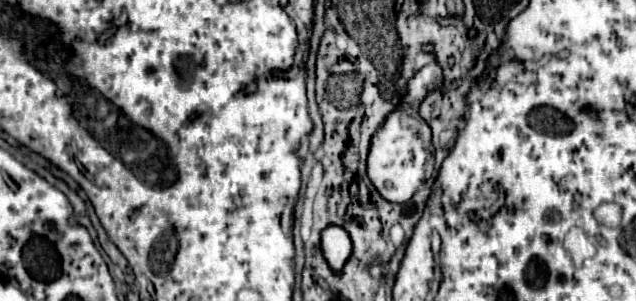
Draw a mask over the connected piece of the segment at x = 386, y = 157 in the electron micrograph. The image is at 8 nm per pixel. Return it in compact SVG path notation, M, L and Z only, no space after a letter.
M431 61L427 67L419 69L407 83L407 93L401 103L383 123L383 127L373 135L367 173L373 181L375 189L387 201L407 201L417 187L427 181L427 175L433 173L433 145L431 145L431 129L419 117L419 106L431 89L441 85L441 67L437 61Z

